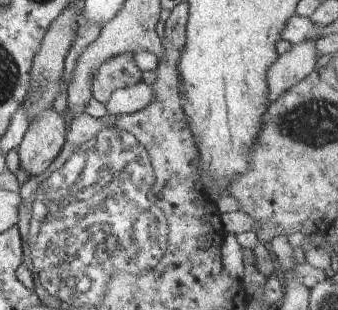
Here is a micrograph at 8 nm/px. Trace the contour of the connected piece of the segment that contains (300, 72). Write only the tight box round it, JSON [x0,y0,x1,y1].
[267,40,318,103]

